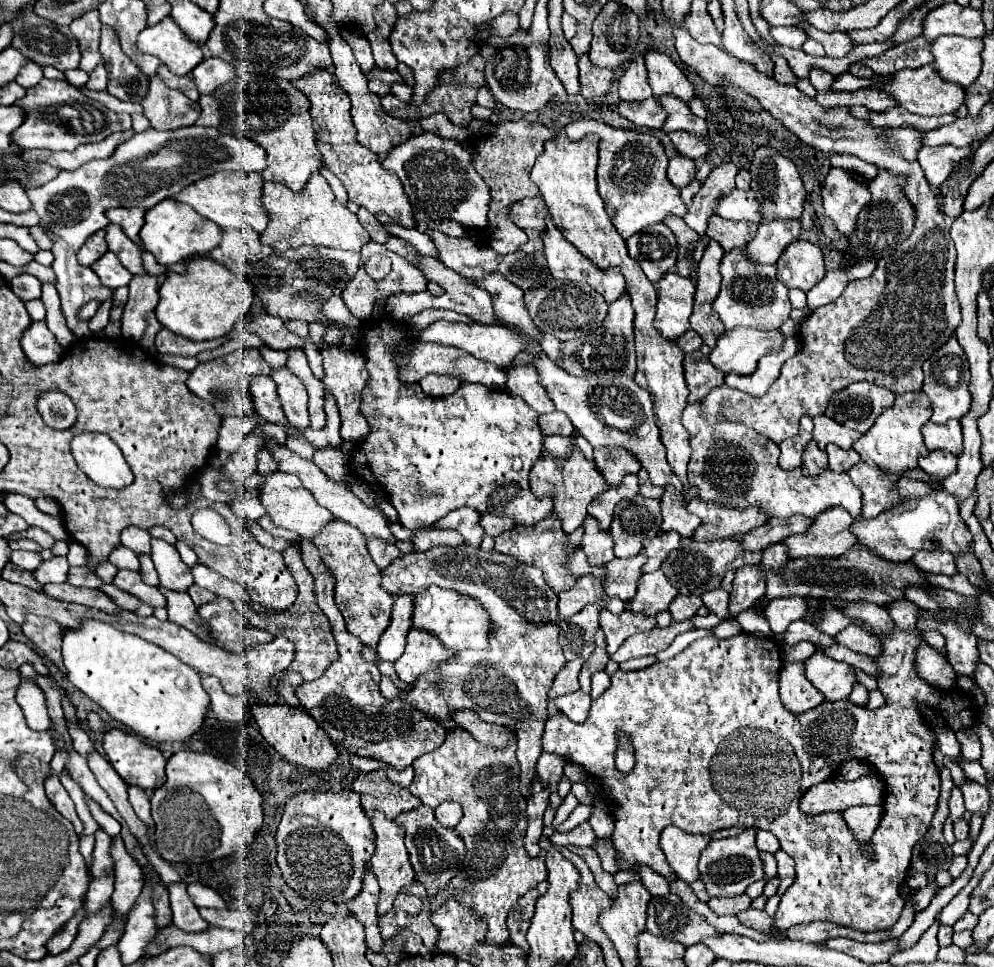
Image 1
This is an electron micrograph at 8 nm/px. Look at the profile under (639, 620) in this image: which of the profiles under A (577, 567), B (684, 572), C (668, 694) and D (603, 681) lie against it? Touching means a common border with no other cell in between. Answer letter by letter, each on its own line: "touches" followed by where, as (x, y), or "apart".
A: apart
B: apart
C: apart
D: apart

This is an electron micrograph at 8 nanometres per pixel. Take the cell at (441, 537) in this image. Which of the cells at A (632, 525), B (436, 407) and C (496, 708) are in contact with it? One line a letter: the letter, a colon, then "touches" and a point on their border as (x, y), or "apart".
A: apart
B: touches (421, 528)
C: touches (438, 545)

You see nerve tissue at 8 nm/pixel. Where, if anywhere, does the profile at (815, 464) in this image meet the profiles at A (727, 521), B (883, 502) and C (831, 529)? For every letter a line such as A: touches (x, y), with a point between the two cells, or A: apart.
A: apart
B: apart
C: apart

